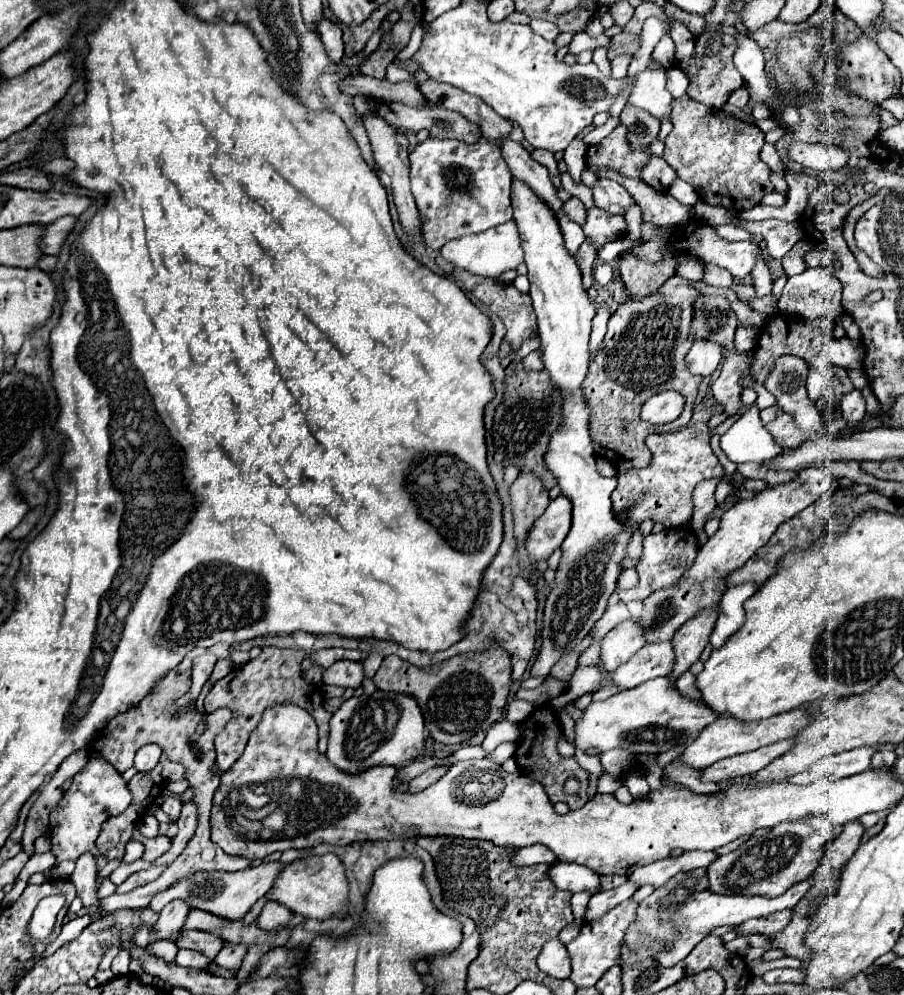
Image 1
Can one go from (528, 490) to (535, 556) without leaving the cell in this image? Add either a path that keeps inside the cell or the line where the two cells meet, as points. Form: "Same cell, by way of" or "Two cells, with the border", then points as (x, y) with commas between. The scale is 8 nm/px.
Two cells, with the border (525, 542), (527, 540), (531, 527), (534, 525), (534, 522), (540, 516), (542, 516), (544, 510), (546, 510), (548, 504), (551, 501)

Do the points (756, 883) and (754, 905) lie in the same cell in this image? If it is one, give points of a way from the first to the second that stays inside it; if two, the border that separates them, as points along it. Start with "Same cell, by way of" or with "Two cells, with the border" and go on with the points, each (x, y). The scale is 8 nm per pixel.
Two cells, with the border (708, 889), (718, 894), (762, 895), (763, 897), (775, 898), (789, 890), (790, 886), (807, 880)

